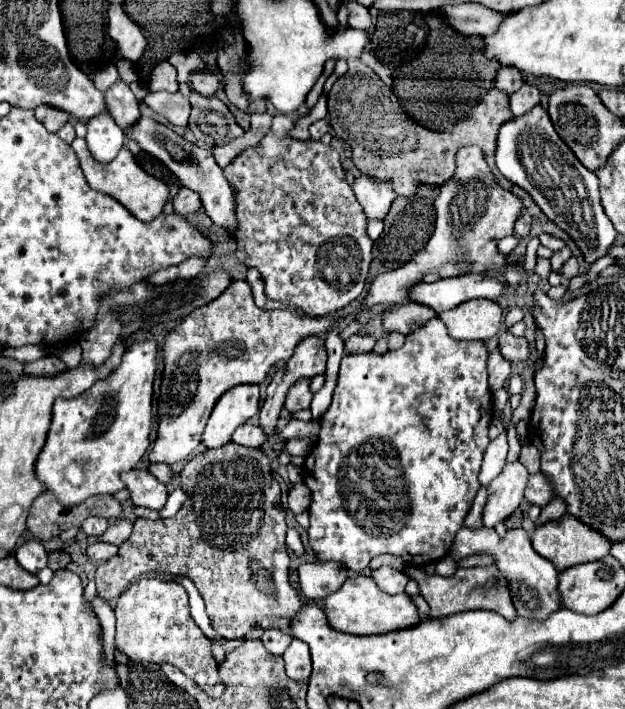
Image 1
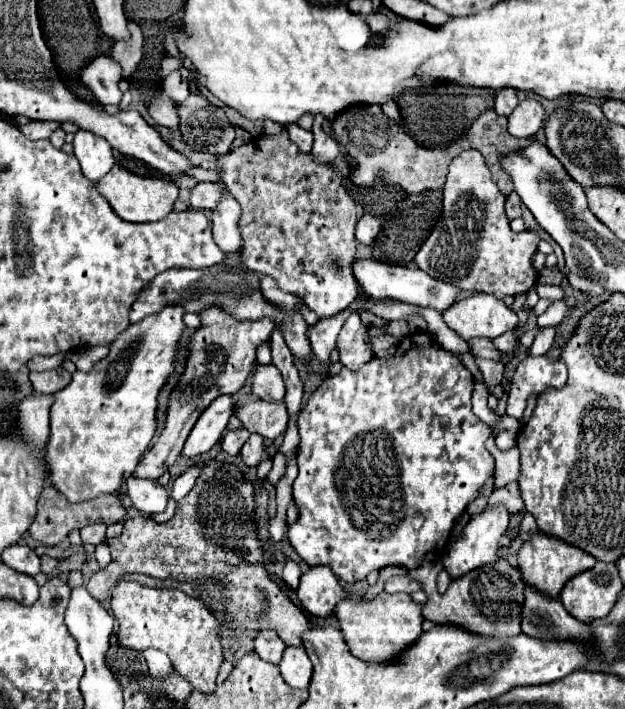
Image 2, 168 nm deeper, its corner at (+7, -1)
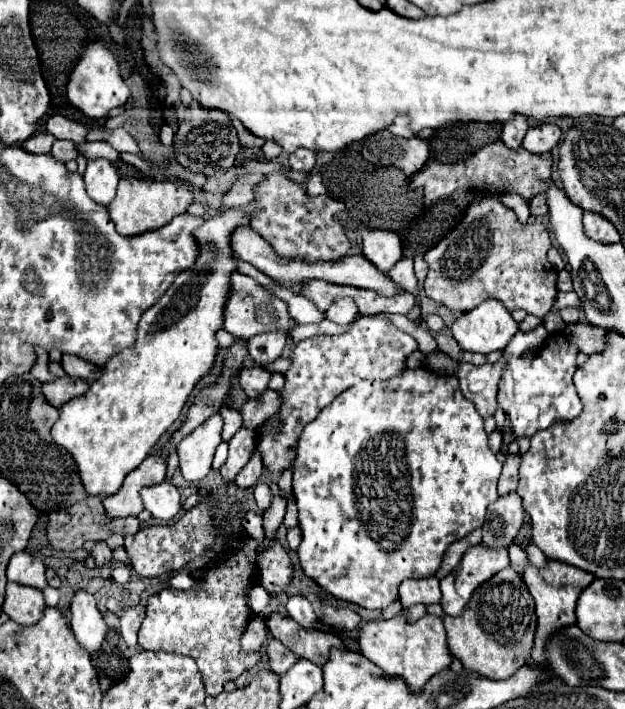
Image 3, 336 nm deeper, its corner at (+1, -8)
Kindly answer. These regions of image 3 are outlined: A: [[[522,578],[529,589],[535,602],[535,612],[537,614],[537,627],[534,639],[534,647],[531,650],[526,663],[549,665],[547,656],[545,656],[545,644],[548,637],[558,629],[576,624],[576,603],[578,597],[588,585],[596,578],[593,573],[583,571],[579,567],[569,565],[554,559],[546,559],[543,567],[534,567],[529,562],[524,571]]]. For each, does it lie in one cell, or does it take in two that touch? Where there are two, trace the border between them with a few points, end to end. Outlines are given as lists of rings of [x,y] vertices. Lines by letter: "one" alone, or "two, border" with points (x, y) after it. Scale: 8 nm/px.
A: one

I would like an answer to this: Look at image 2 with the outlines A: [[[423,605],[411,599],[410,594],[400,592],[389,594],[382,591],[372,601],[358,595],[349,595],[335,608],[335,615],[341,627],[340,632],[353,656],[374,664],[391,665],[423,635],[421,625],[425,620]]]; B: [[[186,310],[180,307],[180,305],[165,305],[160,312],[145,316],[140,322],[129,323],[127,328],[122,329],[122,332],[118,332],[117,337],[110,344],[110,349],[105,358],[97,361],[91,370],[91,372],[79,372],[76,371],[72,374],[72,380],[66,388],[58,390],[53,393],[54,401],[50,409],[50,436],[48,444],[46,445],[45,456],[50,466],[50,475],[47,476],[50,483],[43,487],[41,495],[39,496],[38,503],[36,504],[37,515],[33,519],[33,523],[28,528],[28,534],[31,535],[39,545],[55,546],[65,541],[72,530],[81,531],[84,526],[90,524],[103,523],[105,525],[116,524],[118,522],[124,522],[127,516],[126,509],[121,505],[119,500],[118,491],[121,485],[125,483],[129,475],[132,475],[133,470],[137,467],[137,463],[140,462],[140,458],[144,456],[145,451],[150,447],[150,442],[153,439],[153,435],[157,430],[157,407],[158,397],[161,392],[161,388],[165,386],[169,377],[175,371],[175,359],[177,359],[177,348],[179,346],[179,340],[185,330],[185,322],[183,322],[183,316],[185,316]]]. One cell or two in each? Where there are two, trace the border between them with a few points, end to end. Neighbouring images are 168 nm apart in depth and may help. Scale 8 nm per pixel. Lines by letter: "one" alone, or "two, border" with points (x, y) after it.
A: one
B: two, border (49, 484), (71, 502), (91, 499), (95, 495), (104, 492), (117, 493)

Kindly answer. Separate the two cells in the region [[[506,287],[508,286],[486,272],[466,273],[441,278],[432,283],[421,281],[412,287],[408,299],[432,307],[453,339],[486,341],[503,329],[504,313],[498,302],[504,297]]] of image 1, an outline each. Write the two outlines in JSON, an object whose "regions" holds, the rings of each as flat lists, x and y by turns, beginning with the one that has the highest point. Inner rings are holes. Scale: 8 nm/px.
{"regions":[[[466,273,457,277,441,278,432,283,421,281,412,287,409,300,432,307,436,314,457,307,464,301,478,298,499,302,506,285,487,273]],[[483,298,464,301,437,314,453,339,478,341,486,341,499,334,503,329,503,316,503,308,497,301]]]}

